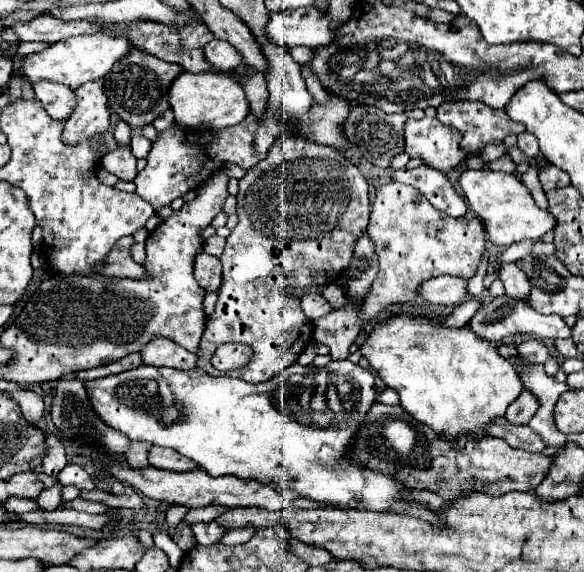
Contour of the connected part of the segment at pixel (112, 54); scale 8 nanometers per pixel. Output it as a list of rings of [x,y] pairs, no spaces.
[[[94,33],[94,35],[80,35],[80,37],[68,37],[64,41],[58,41],[50,47],[46,47],[40,53],[32,53],[26,55],[22,59],[22,67],[20,67],[20,75],[34,85],[36,81],[48,79],[48,81],[56,81],[62,85],[68,85],[72,91],[76,91],[80,85],[88,83],[88,81],[96,81],[100,77],[104,77],[104,73],[108,73],[112,69],[112,65],[116,61],[120,61],[128,51],[130,51],[130,41],[124,37],[112,37],[108,33]]]

